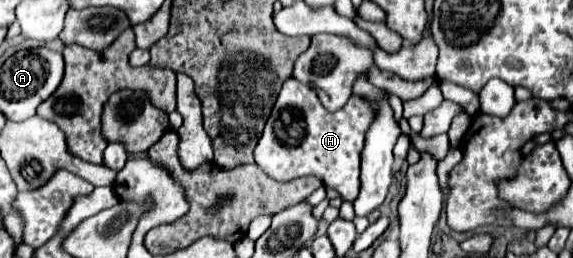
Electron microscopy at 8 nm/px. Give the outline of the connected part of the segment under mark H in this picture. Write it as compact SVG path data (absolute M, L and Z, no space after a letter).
M287 79L255 145L255 163L277 181L313 175L323 187L335 189L345 201L355 201L361 187L359 155L371 121L373 111L365 99L353 95L345 109L331 113L321 105L313 89L301 85L297 79Z

